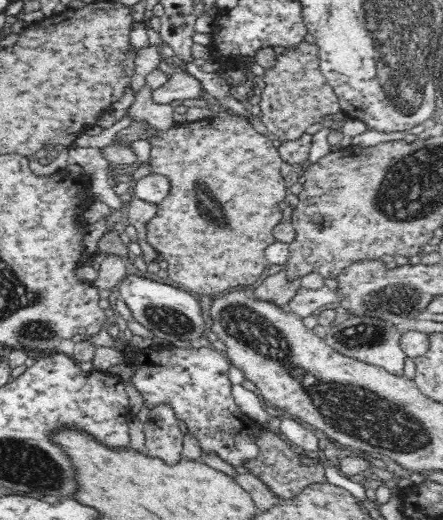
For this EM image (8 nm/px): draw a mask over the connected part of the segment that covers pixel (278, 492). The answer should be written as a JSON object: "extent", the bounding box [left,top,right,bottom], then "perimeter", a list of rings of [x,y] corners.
{"extent":[242,429,327,502],"perimeter":[[[263,429],[262,432],[254,432],[252,436],[251,442],[258,446],[258,456],[252,460],[244,460],[242,467],[246,468],[248,473],[260,478],[262,483],[280,499],[280,502],[294,498],[306,486],[327,482],[324,475],[324,463],[305,460],[301,455],[294,453],[291,444],[280,435]]]}

